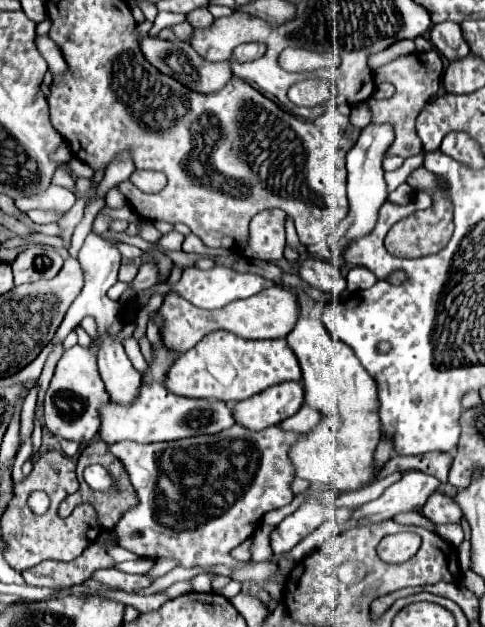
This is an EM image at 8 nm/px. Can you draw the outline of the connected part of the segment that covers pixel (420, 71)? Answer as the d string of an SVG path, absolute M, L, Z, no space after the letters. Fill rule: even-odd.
M429 51L429 53L413 53L407 57L401 57L381 69L373 72L373 77L377 81L391 81L395 85L395 95L391 99L369 99L369 107L373 107L373 123L389 123L393 125L395 131L395 139L389 145L389 151L385 151L385 157L389 155L399 155L399 157L411 157L423 151L423 145L415 133L415 117L419 115L421 107L425 107L425 103L429 103L429 99L433 99L439 91L439 83L441 83L441 73L443 73L443 63L439 59L441 55L437 51Z

